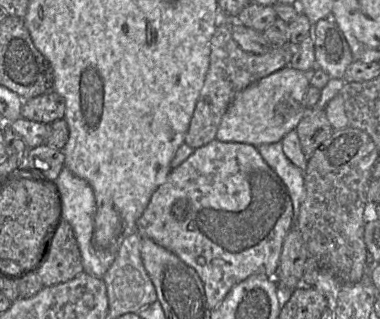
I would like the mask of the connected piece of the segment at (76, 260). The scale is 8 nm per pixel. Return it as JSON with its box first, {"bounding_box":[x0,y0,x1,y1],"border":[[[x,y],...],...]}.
{"bounding_box":[33,217,84,287],"border":[[[61,217],[48,243],[47,251],[33,273],[40,278],[44,287],[57,285],[72,280],[84,272],[82,257],[71,225]]]}

